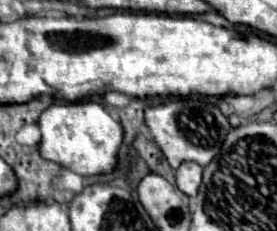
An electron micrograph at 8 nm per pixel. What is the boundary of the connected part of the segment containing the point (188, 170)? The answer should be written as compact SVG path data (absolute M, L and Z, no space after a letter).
M183 162L177 168L177 188L187 196L197 196L201 186L201 172L203 168L197 162Z

